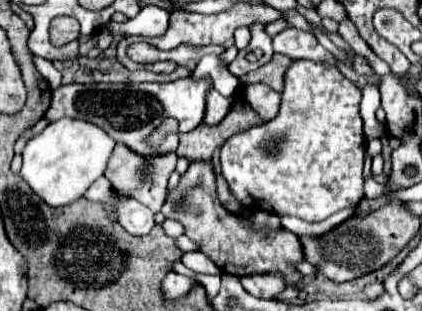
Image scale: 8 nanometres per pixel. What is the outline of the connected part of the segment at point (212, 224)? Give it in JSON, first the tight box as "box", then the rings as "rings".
{"box":[162,162,302,284],"rings":[[[192,162],[190,168],[180,176],[180,182],[174,190],[170,190],[162,214],[170,220],[178,220],[186,228],[186,236],[194,240],[200,250],[218,264],[218,268],[226,270],[230,266],[230,274],[246,276],[246,274],[264,274],[264,272],[282,272],[286,284],[300,282],[300,274],[292,268],[292,264],[302,262],[302,244],[296,234],[290,230],[278,230],[278,234],[254,234],[254,230],[246,230],[246,222],[238,218],[238,214],[228,212],[216,196],[216,176],[210,162]]]}

